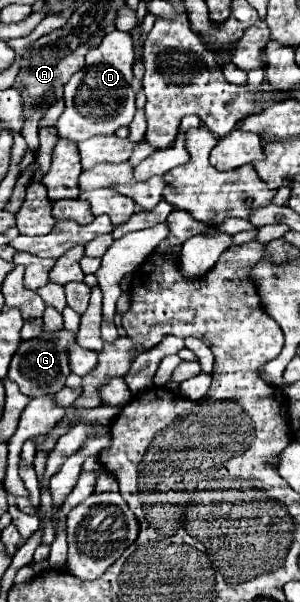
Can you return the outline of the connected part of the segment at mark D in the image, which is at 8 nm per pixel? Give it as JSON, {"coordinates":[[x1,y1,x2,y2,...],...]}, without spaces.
{"coordinates":[[113,30,105,34,101,44,87,54,83,72,71,76,65,84,65,112,57,120,61,138,81,142,91,136,111,136,119,126,127,126,135,114,133,80,133,38,129,32]]}

